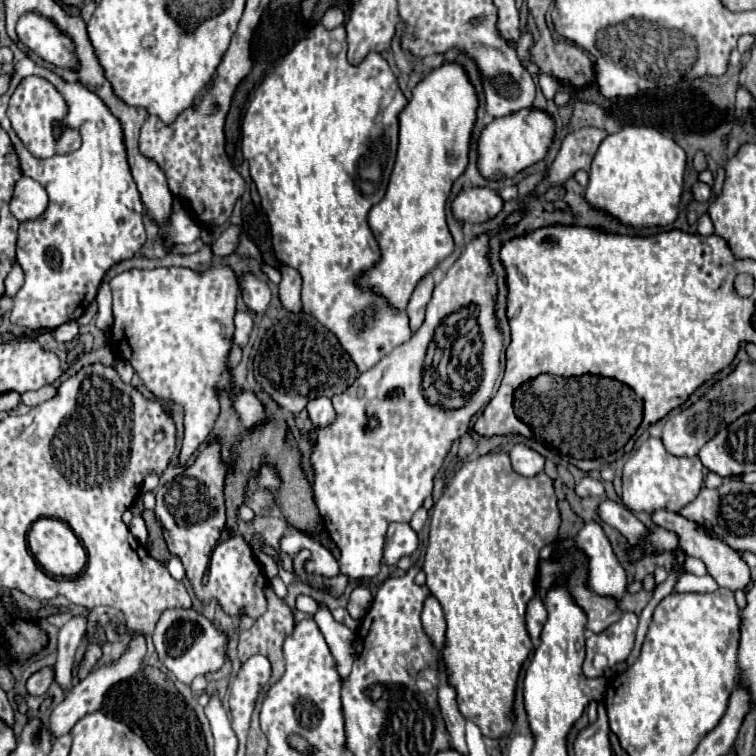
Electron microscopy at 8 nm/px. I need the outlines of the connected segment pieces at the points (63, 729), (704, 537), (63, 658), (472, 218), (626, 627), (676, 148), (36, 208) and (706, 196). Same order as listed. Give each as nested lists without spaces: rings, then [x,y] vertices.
[[[135,632],[135,634],[131,636],[131,642],[129,642],[127,650],[121,654],[121,658],[119,658],[117,662],[101,664],[99,668],[95,668],[93,672],[89,672],[89,676],[83,678],[77,686],[73,686],[71,692],[67,692],[65,700],[53,708],[53,712],[51,712],[51,734],[53,734],[53,736],[67,734],[67,732],[77,724],[79,718],[83,718],[85,714],[91,714],[91,712],[99,710],[105,692],[107,692],[113,684],[131,678],[131,676],[141,668],[141,662],[143,662],[143,658],[145,658],[145,654],[147,654],[147,642],[145,642],[145,636],[139,634],[139,632]]]
[[[667,510],[651,512],[651,520],[657,526],[671,528],[671,532],[679,532],[679,536],[681,536],[681,548],[685,550],[685,554],[699,558],[707,566],[707,572],[715,578],[715,582],[719,586],[729,588],[733,592],[735,590],[745,590],[749,586],[749,582],[751,582],[751,570],[749,570],[749,566],[741,560],[739,552],[735,552],[733,548],[729,548],[727,544],[723,544],[723,540],[711,538],[707,532],[703,532],[703,528],[699,528],[699,524],[691,524],[691,520],[683,520],[683,516],[667,512]]]
[[[87,614],[73,616],[63,628],[60,628],[58,634],[58,653],[55,663],[55,680],[63,690],[71,688],[71,666],[75,660],[77,646],[81,642],[81,636],[85,634],[87,626]]]
[[[477,186],[477,188],[463,188],[455,200],[451,202],[453,214],[461,222],[469,224],[481,224],[491,218],[495,218],[503,210],[505,200],[499,196],[499,192]]]
[[[627,612],[621,616],[621,620],[617,620],[605,632],[591,634],[587,638],[587,656],[583,662],[583,674],[587,678],[601,676],[599,670],[593,666],[595,654],[605,654],[609,666],[625,662],[627,656],[631,654],[631,648],[635,642],[635,630],[637,630],[637,616]]]
[[[621,126],[601,142],[593,158],[587,200],[633,228],[667,226],[679,214],[685,164],[685,150],[663,132],[647,126]]]
[[[23,176],[13,190],[11,198],[11,212],[19,222],[39,218],[47,208],[47,192],[45,188],[35,182],[33,178]]]
[[[695,182],[693,186],[693,196],[697,202],[709,202],[711,200],[711,188],[703,182]]]

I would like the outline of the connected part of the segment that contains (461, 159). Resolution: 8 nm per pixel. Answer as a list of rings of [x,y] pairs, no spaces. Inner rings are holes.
[[[443,64],[441,68],[431,70],[413,88],[413,98],[399,114],[401,128],[399,128],[399,150],[397,150],[395,168],[385,198],[369,210],[369,226],[381,248],[381,258],[373,268],[361,272],[355,280],[359,288],[381,294],[393,310],[405,310],[419,280],[431,274],[433,268],[441,260],[445,260],[455,248],[445,220],[445,202],[453,182],[463,174],[469,162],[467,156],[469,136],[475,124],[475,110],[477,110],[477,96],[463,68],[459,64]]]

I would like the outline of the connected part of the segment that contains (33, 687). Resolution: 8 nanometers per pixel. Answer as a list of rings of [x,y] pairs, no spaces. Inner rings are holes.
[[[45,668],[45,670],[37,672],[37,674],[33,674],[33,676],[29,678],[29,682],[27,682],[29,694],[33,694],[33,696],[45,694],[45,692],[47,692],[47,686],[51,684],[51,678],[53,678],[53,670],[51,670],[51,668]]]

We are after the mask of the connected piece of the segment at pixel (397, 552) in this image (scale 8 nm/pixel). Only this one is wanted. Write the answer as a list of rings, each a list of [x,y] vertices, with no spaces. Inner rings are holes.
[[[401,522],[391,524],[389,530],[387,530],[387,540],[385,540],[381,564],[383,566],[393,566],[403,556],[411,556],[417,550],[415,542],[419,544],[417,534],[409,524],[401,524]]]

